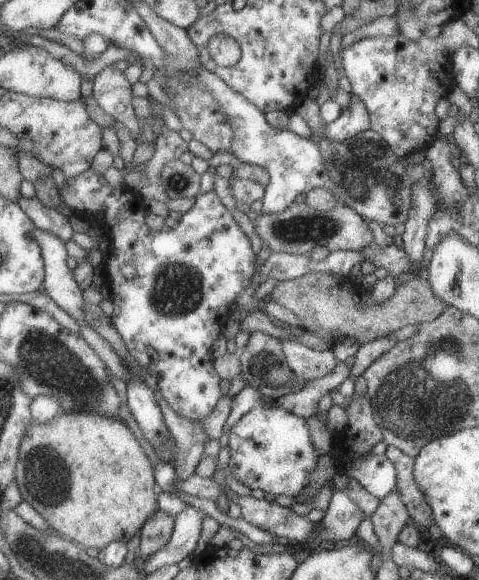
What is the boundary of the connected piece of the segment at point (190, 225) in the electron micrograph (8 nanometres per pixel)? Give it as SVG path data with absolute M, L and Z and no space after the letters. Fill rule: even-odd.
M91 168L65 178L63 185L58 188L58 194L61 203L79 218L94 222L95 216L101 213L97 223L108 242L108 248L105 253L97 255L96 262L102 268L103 284L114 305L110 322L129 355L147 373L155 375L159 395L171 407L171 411L180 418L200 421L223 396L218 386L220 377L217 377L212 364L211 343L222 333L235 297L247 290L257 266L255 253L245 233L213 190L197 195L193 207L181 214L175 228L157 231L148 228L144 222L147 210L138 192L123 183L118 187L107 184L103 176L97 175ZM126 263L131 263L135 268L135 275L128 279L119 272L119 268Z

